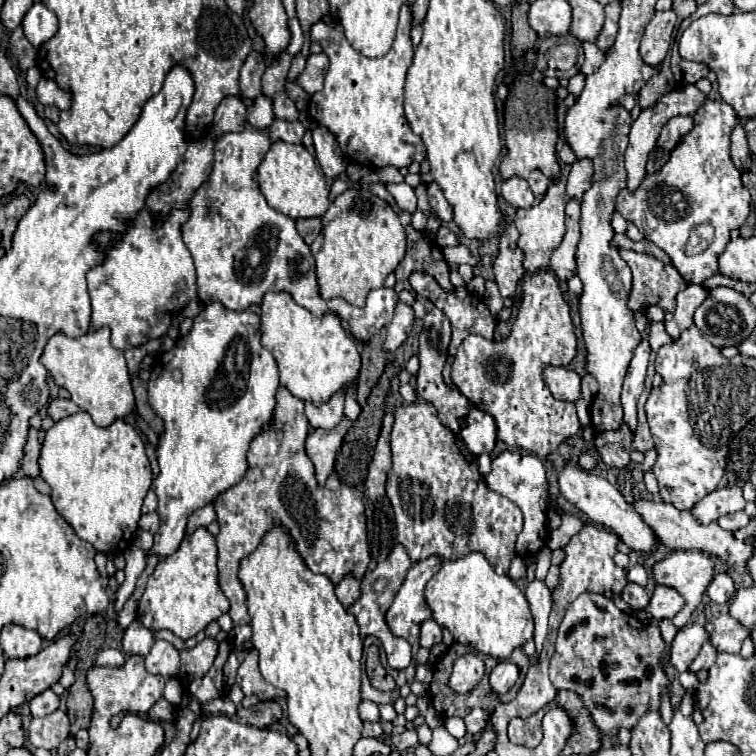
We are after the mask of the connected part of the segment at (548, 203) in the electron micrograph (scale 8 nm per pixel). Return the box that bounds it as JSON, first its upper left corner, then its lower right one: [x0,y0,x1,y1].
[514,178,566,274]

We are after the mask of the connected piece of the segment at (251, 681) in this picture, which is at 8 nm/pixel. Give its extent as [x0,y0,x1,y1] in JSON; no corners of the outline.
[238,650,286,700]

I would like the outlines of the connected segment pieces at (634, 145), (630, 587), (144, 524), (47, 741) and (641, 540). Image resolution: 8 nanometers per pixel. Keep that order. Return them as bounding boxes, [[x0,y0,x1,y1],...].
[[626,86,706,190],[622,584,650,610],[138,512,160,534],[28,710,70,748],[558,464,658,554]]

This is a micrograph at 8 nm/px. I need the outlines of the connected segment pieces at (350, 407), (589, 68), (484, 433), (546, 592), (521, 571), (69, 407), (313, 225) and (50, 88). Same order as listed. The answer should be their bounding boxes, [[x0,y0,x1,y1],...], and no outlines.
[[344,394,360,420],[582,42,604,76],[460,408,496,454],[526,580,552,654],[508,556,526,580],[46,398,80,422],[296,218,322,244],[36,78,72,110]]

